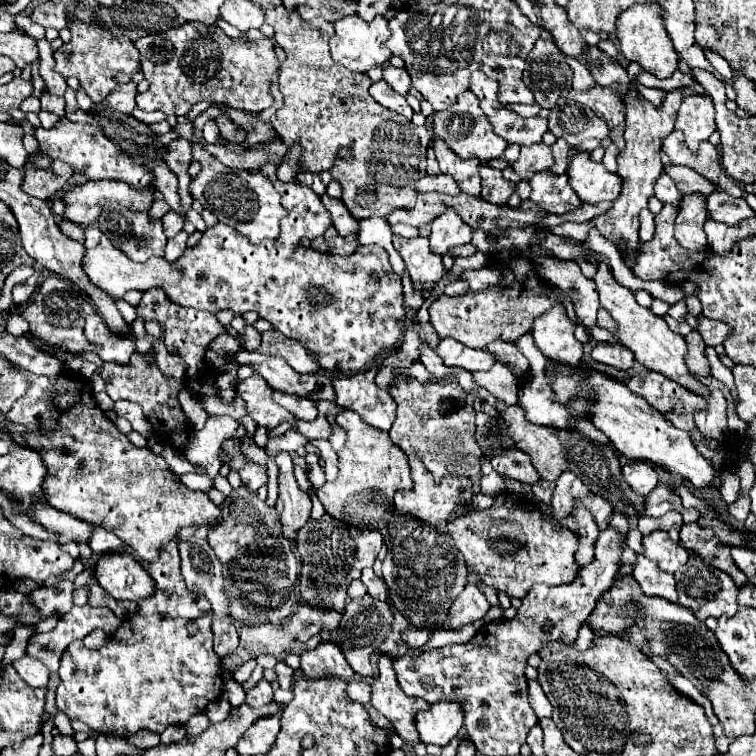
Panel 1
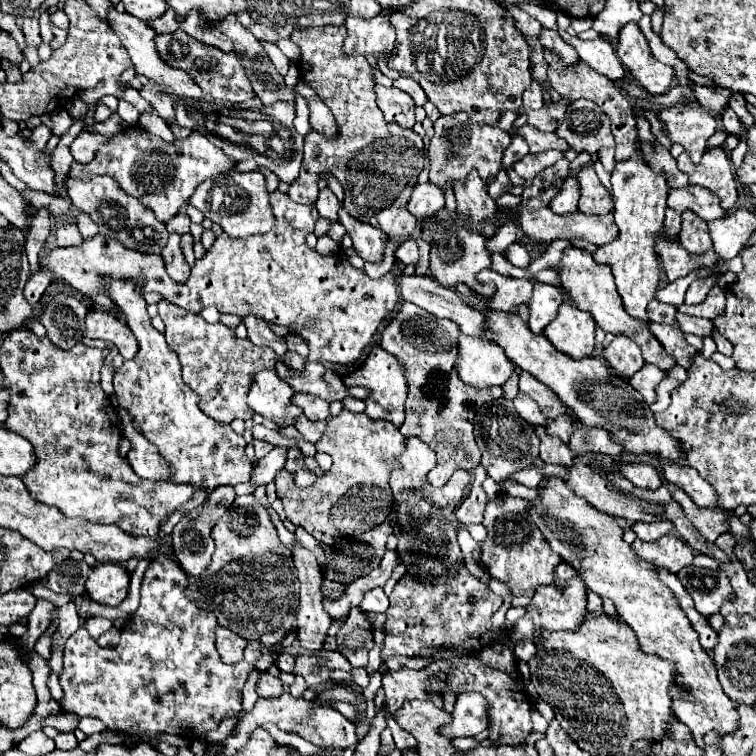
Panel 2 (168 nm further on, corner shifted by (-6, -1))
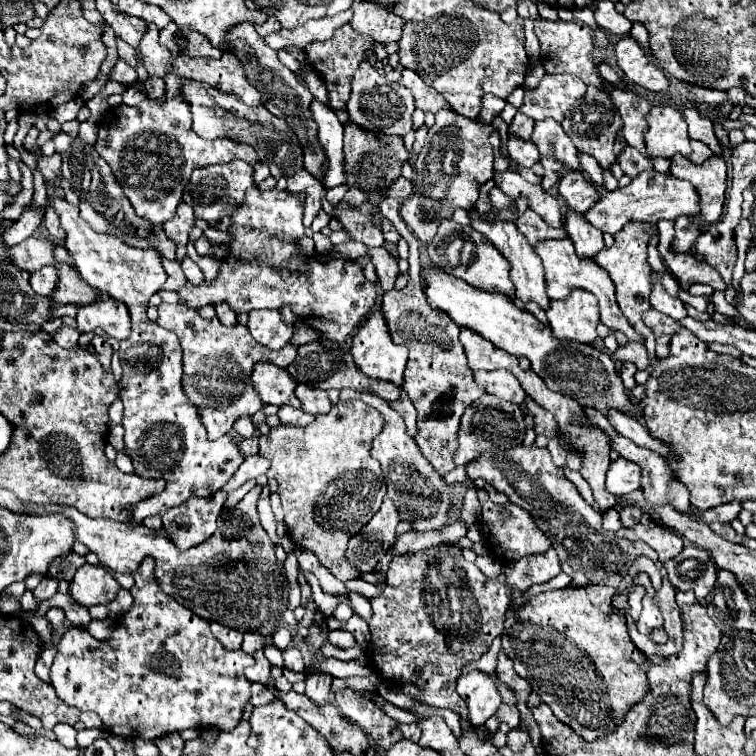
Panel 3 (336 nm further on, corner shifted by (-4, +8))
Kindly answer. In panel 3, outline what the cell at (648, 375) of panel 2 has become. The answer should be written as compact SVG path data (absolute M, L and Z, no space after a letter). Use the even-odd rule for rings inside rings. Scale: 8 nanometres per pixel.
M624 361L624 363L620 365L620 377L622 377L622 383L624 383L626 389L632 389L632 387L636 385L636 381L634 381L634 373L636 373L634 363Z

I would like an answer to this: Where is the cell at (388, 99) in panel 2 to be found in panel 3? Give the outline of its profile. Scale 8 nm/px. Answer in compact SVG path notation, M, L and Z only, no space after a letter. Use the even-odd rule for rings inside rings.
M362 61L352 79L352 91L350 99L346 101L346 111L350 115L350 121L360 129L374 131L380 135L406 135L412 129L414 97L410 89L398 83L390 83L386 77L378 75L370 61Z

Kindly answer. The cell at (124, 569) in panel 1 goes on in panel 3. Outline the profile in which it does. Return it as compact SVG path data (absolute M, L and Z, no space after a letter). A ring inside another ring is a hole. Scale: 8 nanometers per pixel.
M84 565L76 571L70 583L70 597L78 605L90 609L94 605L108 605L116 597L118 589L120 585L108 569L102 565Z

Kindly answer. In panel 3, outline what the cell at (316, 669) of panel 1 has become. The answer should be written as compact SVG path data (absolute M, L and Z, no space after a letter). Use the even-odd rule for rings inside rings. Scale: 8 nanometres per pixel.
M288 647L284 651L284 667L290 669L290 671L302 671L304 669L304 661L302 661L302 655L296 647Z

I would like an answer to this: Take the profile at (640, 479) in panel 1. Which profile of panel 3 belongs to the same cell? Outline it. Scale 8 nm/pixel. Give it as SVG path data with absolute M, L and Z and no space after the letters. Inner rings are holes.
M618 457L616 461L610 463L608 469L608 479L606 479L606 489L612 495L628 495L636 489L640 489L640 473L638 473L638 465L634 465L632 461L626 461L624 457Z

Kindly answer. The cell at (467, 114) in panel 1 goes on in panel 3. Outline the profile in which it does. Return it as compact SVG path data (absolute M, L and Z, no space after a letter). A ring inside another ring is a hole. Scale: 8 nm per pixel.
M442 109L436 115L436 123L432 129L428 129L428 137L426 143L418 155L418 163L414 161L414 179L412 179L412 195L408 199L402 201L400 205L400 215L404 219L404 223L412 229L412 233L422 241L422 243L430 243L434 239L434 235L438 233L438 225L440 219L452 219L452 213L456 209L472 209L474 203L478 201L478 191L480 187L492 179L494 167L494 153L492 153L492 145L488 141L488 137L494 133L492 125L482 125L476 119L466 119L462 115L458 115L456 111L450 109Z

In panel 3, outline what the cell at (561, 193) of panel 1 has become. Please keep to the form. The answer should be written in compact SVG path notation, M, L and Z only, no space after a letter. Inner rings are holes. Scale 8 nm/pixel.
M566 213L566 233L572 239L580 259L592 259L598 251L604 249L602 233L596 227L592 227L580 213Z

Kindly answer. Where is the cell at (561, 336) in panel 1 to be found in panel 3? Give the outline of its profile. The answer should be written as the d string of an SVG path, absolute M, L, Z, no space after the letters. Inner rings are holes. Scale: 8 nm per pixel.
M574 289L566 299L550 301L550 309L546 311L546 315L556 339L592 343L598 337L598 299L590 291Z

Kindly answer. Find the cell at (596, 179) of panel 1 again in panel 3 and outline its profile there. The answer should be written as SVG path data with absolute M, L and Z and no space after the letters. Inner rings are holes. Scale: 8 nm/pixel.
M566 171L558 183L558 193L576 213L586 213L598 201L598 189L582 173Z

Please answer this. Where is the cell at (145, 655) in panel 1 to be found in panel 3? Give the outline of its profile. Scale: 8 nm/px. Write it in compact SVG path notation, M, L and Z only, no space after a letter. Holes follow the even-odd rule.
M142 561L138 573L134 573L134 587L130 589L134 603L126 615L114 625L112 635L106 641L94 639L86 629L70 629L58 647L58 655L52 665L52 687L56 695L78 707L80 711L94 711L100 715L104 727L130 727L134 735L142 739L158 739L162 735L218 725L222 731L234 729L242 721L242 709L250 699L250 681L244 677L244 669L254 665L254 657L244 651L228 651L210 631L210 623L194 615L190 609L178 605L172 597L160 593L154 581L152 561ZM154 665L176 665L176 675L164 675Z

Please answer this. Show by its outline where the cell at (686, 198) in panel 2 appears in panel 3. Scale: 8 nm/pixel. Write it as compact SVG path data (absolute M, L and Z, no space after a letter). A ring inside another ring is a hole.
M640 173L632 179L628 187L622 187L614 193L606 193L590 213L584 217L602 233L616 235L626 223L640 221L640 223L658 223L662 219L676 219L680 215L698 215L698 195L694 193L692 185L686 181L676 181L674 177L664 177L662 173Z

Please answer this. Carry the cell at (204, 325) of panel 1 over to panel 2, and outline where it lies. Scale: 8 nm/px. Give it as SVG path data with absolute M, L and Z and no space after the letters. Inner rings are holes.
M168 300L158 302L158 316L166 324L168 346L180 358L184 382L198 394L200 408L204 410L204 414L208 414L210 418L214 418L220 424L230 424L234 418L250 420L254 416L248 404L244 404L242 396L248 392L248 384L252 382L256 372L274 368L274 362L278 360L284 362L292 370L304 370L306 366L306 360L296 352L286 352L284 356L278 356L268 346L256 346L248 342L248 338L237 338L234 331L221 322L210 324L200 314L180 310L180 306Z

